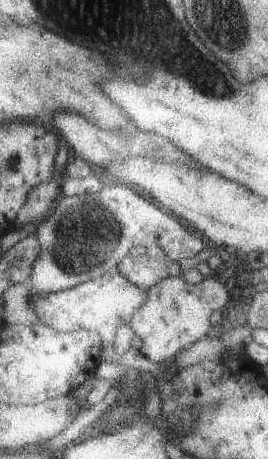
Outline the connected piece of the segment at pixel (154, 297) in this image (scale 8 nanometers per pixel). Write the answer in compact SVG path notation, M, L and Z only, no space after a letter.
M208 276L204 282L192 284L184 277L170 277L148 289L145 305L131 320L131 325L143 340L142 352L152 361L163 366L178 359L180 353L211 336L214 312L225 312L231 294L226 284Z

